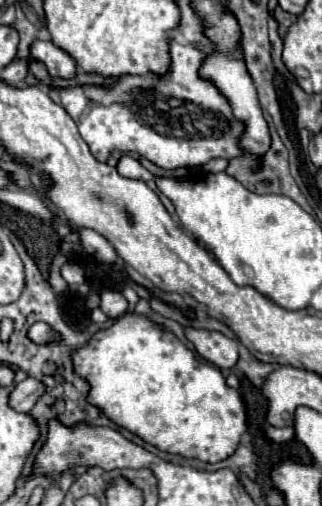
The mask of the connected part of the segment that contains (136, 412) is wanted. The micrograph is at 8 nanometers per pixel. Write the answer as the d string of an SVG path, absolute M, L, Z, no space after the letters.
M125 314L117 318L111 328L97 332L85 348L73 352L73 366L75 372L91 384L91 404L101 408L117 426L131 430L159 450L215 464L233 456L241 436L249 430L245 400L239 390L225 384L221 370L213 364L199 362L173 332L161 330L139 314Z

